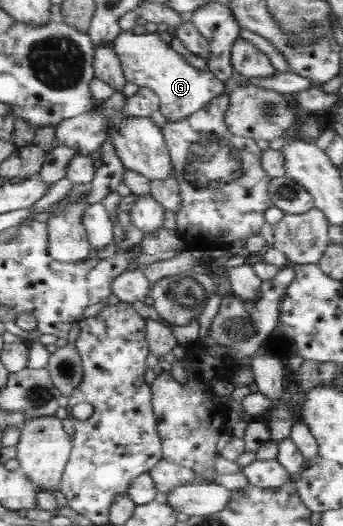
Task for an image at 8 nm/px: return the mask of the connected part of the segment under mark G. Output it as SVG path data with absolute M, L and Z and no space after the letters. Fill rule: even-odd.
M122 30L121 34L116 36L113 48L121 60L129 83L139 88L149 88L160 97L160 112L167 122L193 115L195 110L200 111L211 99L222 94L223 85L216 77L211 76L211 72L189 66L174 48L171 48L171 43L165 42L159 33L134 34Z

